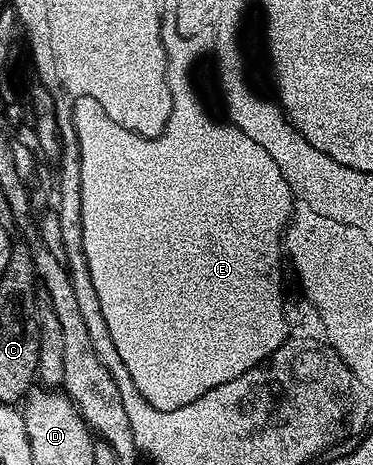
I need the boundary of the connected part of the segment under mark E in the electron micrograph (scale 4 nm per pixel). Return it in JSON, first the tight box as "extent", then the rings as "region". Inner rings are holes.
{"extent":[77,51,291,410],"region":[[[169,51],[169,77],[173,77],[173,101],[172,103],[181,103],[181,107],[185,105],[185,101],[177,99],[177,97],[185,97],[189,99],[189,107],[193,107],[193,133],[187,133],[187,129],[177,129],[177,121],[181,115],[181,107],[175,108],[177,113],[173,113],[173,118],[168,123],[168,132],[164,132],[164,136],[160,140],[138,140],[137,137],[130,136],[129,133],[122,132],[117,129],[117,125],[113,125],[111,115],[107,115],[103,111],[102,105],[97,105],[97,101],[80,101],[77,105],[77,129],[81,134],[81,145],[84,145],[85,157],[85,197],[82,203],[82,251],[86,256],[86,265],[90,271],[91,283],[94,284],[95,295],[98,296],[99,307],[101,308],[101,317],[107,323],[107,331],[111,331],[111,339],[115,343],[115,349],[121,349],[121,357],[125,357],[125,362],[129,364],[129,369],[133,369],[133,377],[137,377],[137,385],[141,385],[141,393],[145,393],[145,397],[149,397],[149,405],[158,410],[168,410],[173,405],[179,407],[187,406],[187,403],[195,403],[195,399],[199,399],[203,395],[207,395],[207,391],[212,388],[220,387],[223,383],[231,383],[231,379],[239,379],[239,375],[243,375],[247,371],[253,369],[253,361],[266,362],[269,360],[269,349],[273,349],[273,345],[277,345],[277,341],[281,341],[281,333],[285,332],[285,325],[281,325],[281,292],[277,286],[277,236],[281,233],[281,225],[285,225],[285,213],[289,213],[289,191],[291,187],[287,183],[287,179],[283,179],[283,171],[279,171],[279,163],[275,163],[275,159],[271,159],[271,155],[267,155],[267,151],[263,151],[263,147],[259,147],[259,143],[255,143],[255,139],[251,139],[242,133],[240,129],[229,127],[220,120],[216,121],[206,112],[206,106],[200,99],[195,86],[193,86],[193,78],[195,78],[195,61],[199,55],[197,51]]]}

